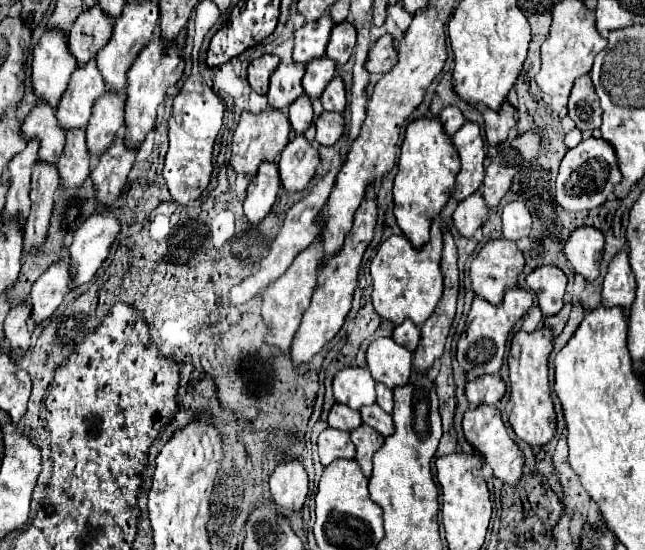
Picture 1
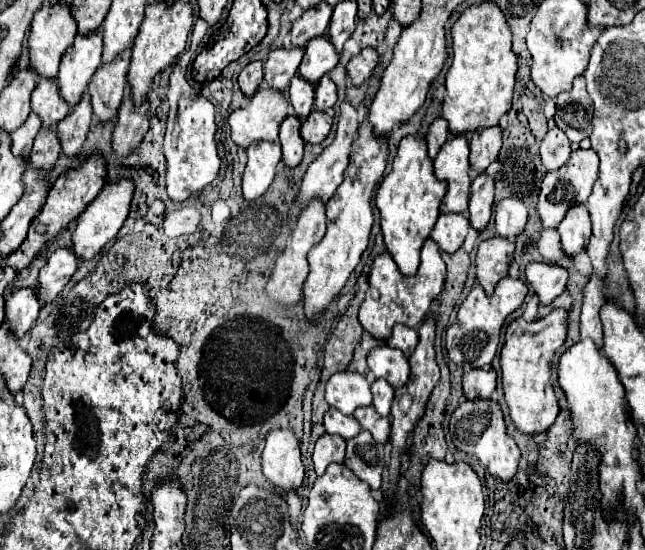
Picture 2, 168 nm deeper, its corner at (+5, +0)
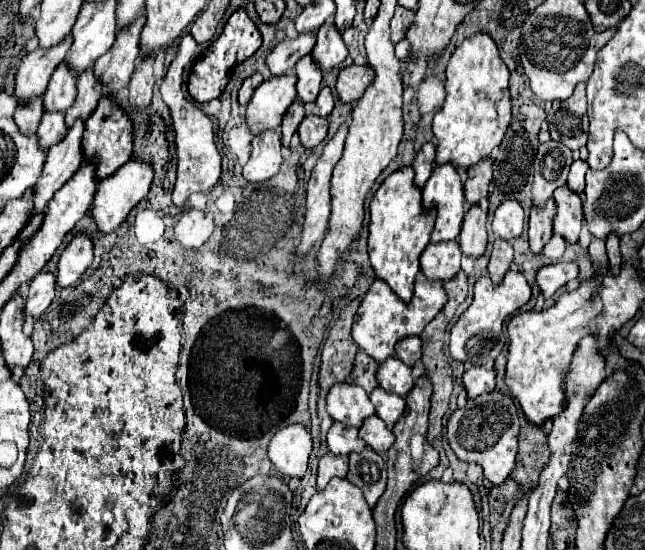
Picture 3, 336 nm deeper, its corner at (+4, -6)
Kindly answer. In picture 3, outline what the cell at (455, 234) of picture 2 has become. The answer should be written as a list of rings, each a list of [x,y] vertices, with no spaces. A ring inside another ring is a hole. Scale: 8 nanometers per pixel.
[[[457,242],[429,244],[421,254],[421,272],[427,280],[447,282],[459,272],[459,262],[461,250],[457,248]]]

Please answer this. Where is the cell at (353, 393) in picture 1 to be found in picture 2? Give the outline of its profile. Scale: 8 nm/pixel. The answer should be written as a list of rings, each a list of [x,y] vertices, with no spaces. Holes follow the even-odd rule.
[[[350,370],[332,374],[326,384],[326,402],[342,414],[352,414],[358,406],[370,406],[372,392],[368,378]]]

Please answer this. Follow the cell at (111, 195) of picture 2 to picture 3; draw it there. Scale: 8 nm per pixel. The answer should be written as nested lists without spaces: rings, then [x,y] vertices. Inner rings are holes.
[[[131,158],[129,162],[125,162],[125,166],[113,172],[109,178],[103,178],[97,184],[97,192],[93,200],[93,218],[97,222],[97,228],[101,232],[117,230],[127,218],[127,214],[135,208],[135,204],[139,204],[147,196],[151,182],[153,182],[153,168],[147,162],[137,160],[137,158]]]

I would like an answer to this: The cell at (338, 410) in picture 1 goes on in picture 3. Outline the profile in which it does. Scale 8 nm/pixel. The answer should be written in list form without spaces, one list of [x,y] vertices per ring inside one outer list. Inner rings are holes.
[[[333,422],[333,426],[327,432],[327,446],[333,454],[351,454],[365,450],[365,442],[359,438],[357,428],[345,426],[341,422]]]

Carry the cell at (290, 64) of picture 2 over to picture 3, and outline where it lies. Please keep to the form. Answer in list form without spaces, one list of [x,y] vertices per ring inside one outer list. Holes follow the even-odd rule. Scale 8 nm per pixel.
[[[299,34],[297,38],[283,38],[267,56],[267,66],[273,76],[289,74],[299,58],[309,54],[315,46],[315,34]]]

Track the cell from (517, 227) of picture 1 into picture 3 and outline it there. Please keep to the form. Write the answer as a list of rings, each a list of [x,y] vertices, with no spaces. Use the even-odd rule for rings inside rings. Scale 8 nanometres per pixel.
[[[503,200],[495,210],[493,232],[503,240],[515,240],[523,232],[523,208],[517,200]]]

